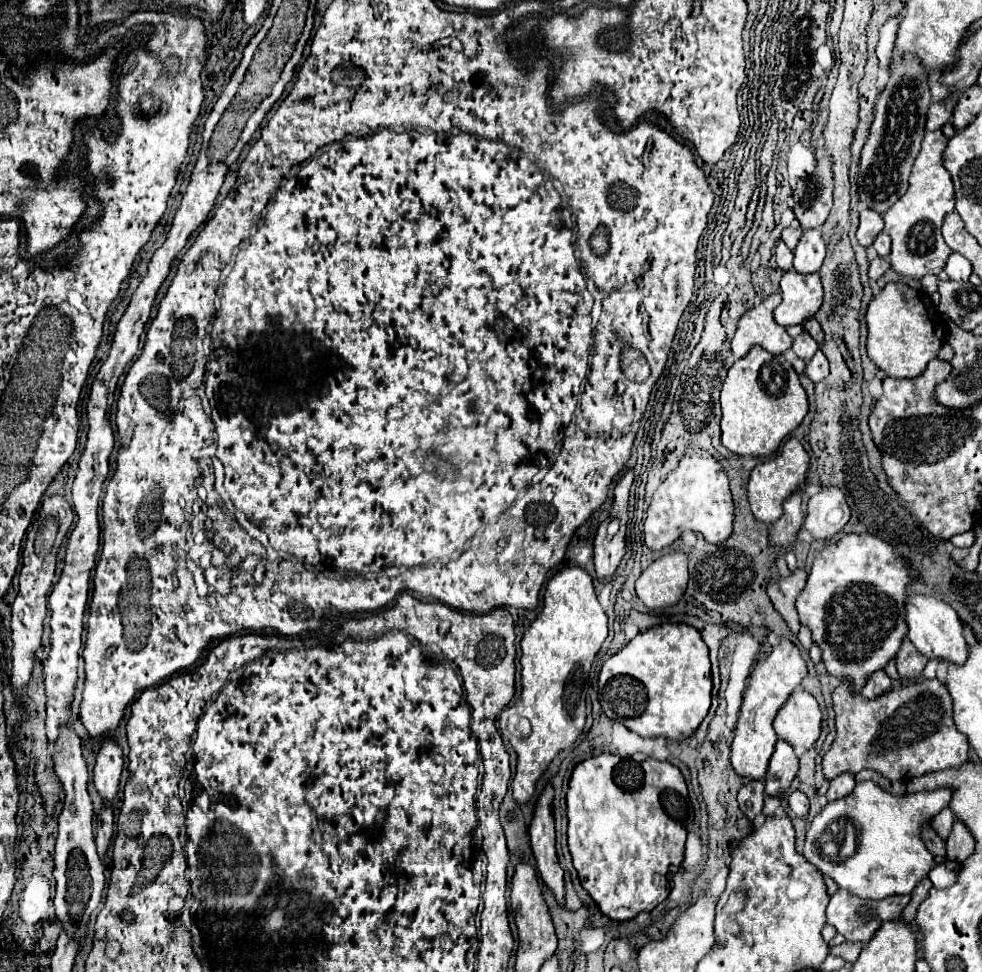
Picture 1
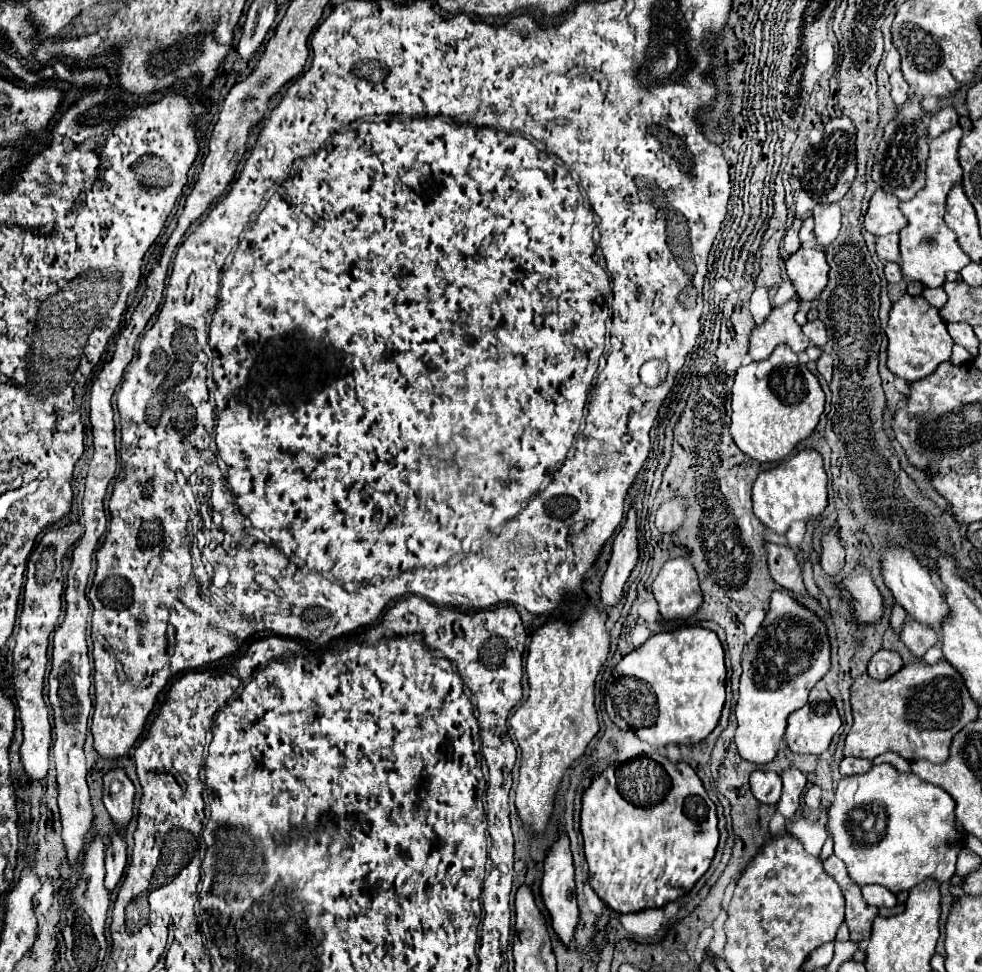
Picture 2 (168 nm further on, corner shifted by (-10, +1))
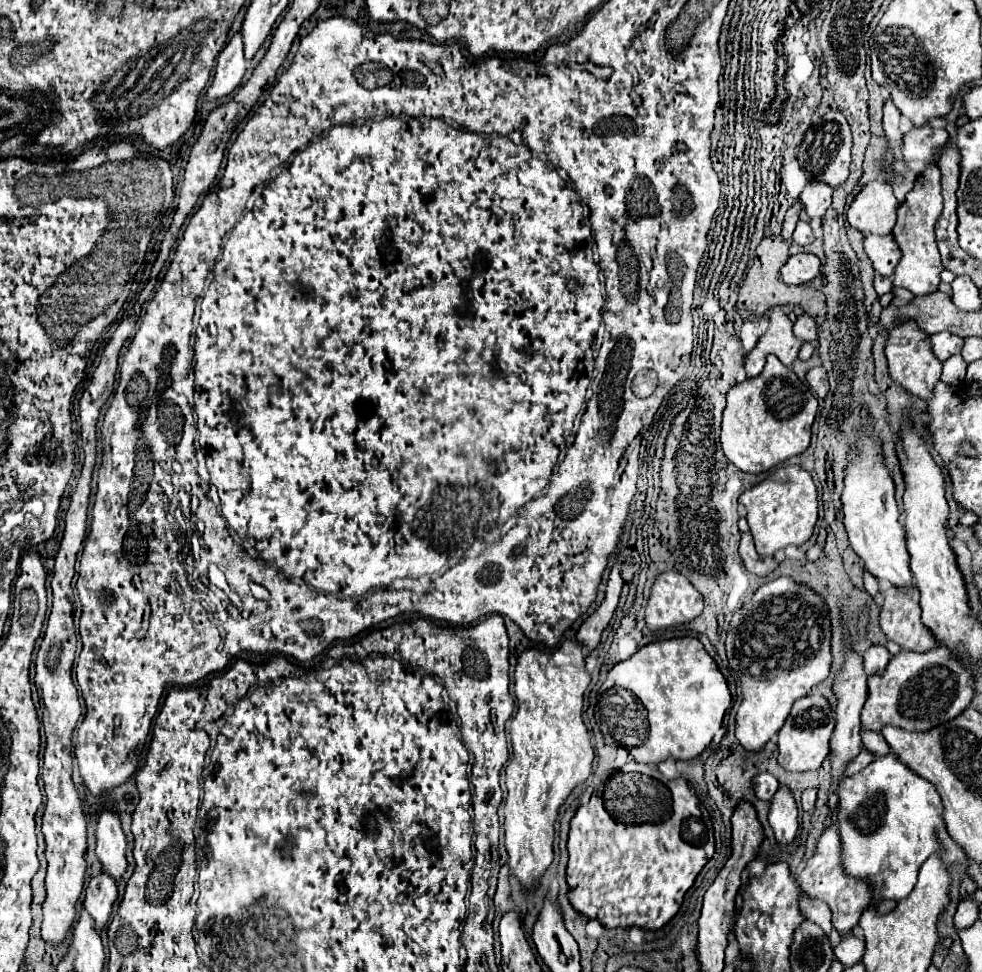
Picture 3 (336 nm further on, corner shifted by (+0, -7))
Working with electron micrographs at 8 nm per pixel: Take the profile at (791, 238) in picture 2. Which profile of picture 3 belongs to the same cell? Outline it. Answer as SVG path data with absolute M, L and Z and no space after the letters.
M796 202L796 204L786 212L784 226L782 226L782 234L780 234L782 240L786 240L786 242L792 240L792 232L794 232L794 228L796 228L796 222L798 222L798 214L800 214L800 210L802 210L802 204Z

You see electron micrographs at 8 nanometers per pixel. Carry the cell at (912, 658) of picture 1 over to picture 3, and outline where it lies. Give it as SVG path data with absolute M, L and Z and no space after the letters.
M896 588L886 590L880 612L880 628L884 636L896 642L902 650L928 652L936 646L934 636L920 622L916 588L908 592Z

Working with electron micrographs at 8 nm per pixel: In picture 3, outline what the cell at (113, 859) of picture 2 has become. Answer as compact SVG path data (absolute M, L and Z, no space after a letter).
M100 872L98 876L94 876L88 882L86 888L86 900L84 900L84 908L90 912L90 916L96 920L96 928L100 930L112 912L112 904L118 896L118 888L114 878L110 878L110 874Z

